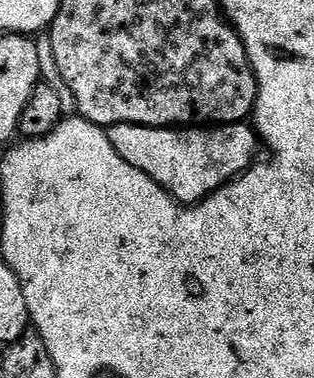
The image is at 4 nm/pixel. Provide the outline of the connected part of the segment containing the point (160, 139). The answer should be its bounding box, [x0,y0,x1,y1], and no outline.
[107,122,259,206]

